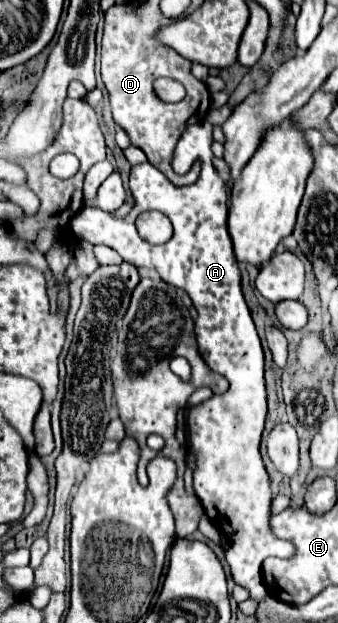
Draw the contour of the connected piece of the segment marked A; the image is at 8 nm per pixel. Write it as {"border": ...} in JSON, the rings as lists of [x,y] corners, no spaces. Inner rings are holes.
{"border":[[[204,120],[188,126],[186,144],[200,148],[202,172],[194,184],[178,188],[150,162],[136,164],[130,172],[130,190],[136,200],[132,212],[118,218],[104,210],[82,208],[70,220],[70,230],[80,240],[114,248],[134,266],[154,268],[166,284],[182,288],[192,298],[192,304],[198,310],[196,340],[200,356],[214,372],[220,372],[230,382],[230,390],[224,394],[214,394],[210,400],[186,410],[188,438],[196,452],[194,490],[212,524],[232,540],[226,560],[234,582],[246,586],[250,590],[250,598],[260,602],[266,596],[266,586],[262,584],[260,574],[262,560],[268,556],[294,556],[294,544],[272,536],[268,526],[272,492],[258,450],[266,418],[264,354],[240,288],[240,270],[226,226],[226,186],[212,166],[212,124]],[[146,210],[166,214],[176,228],[174,236],[166,244],[154,246],[140,238],[134,220]]]}

